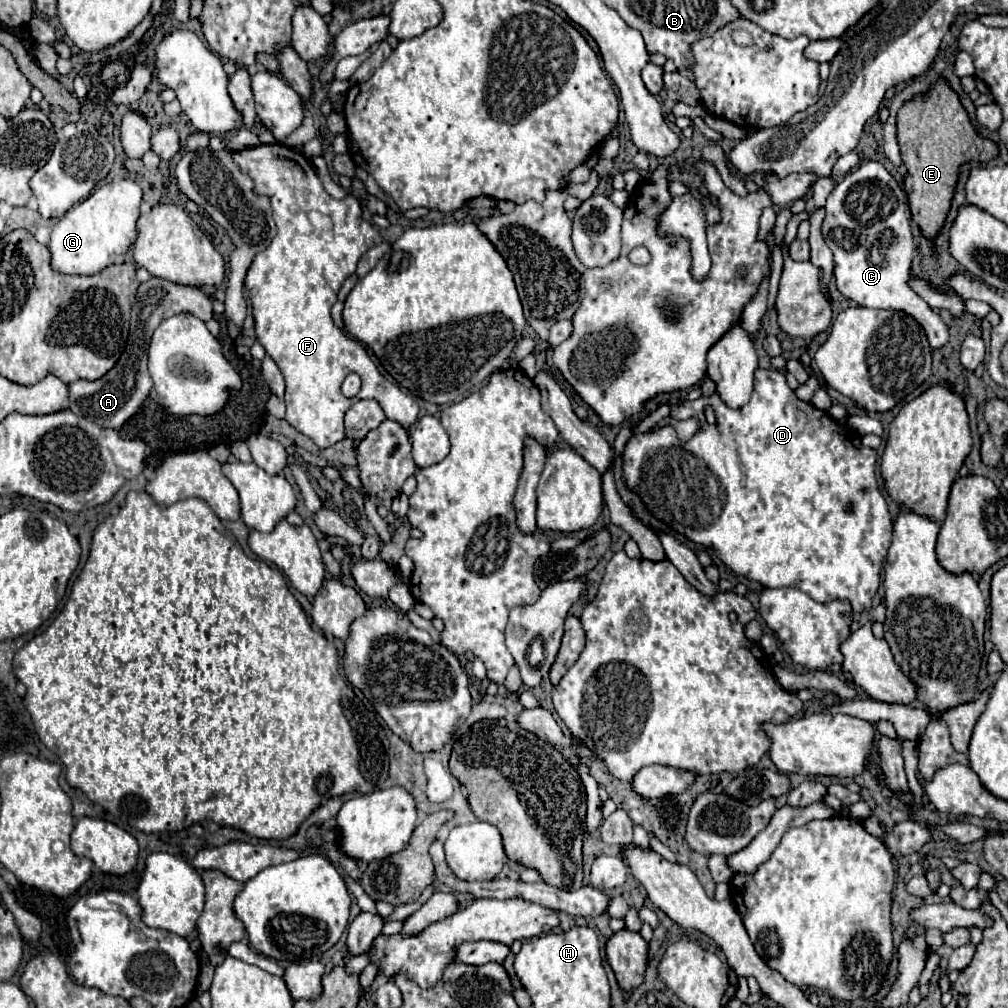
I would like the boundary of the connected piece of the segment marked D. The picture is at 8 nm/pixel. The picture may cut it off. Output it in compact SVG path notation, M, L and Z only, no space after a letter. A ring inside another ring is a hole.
M758 369L756 377L754 377L754 393L748 405L744 405L742 409L730 409L726 407L718 395L710 395L710 397L700 397L696 401L688 401L680 407L672 407L672 417L684 421L690 417L698 417L702 423L700 433L696 433L690 441L682 443L676 435L674 427L662 427L660 431L654 433L642 433L642 435L634 435L626 449L624 449L624 479L628 483L628 487L636 493L642 495L646 507L668 525L668 529L672 533L680 533L688 539L692 539L694 543L712 547L716 551L716 555L720 557L722 563L726 563L732 571L736 571L738 575L750 577L758 583L762 583L764 587L796 587L804 593L808 593L812 599L826 603L826 601L834 601L834 599L848 599L852 603L854 613L860 613L864 609L870 607L872 597L876 595L878 587L880 587L880 573L884 567L884 559L886 559L886 551L890 547L892 541L892 517L888 511L888 503L878 487L878 479L876 479L876 451L870 447L864 447L860 443L860 435L856 431L850 429L848 435L848 427L836 423L826 411L816 409L812 403L800 401L794 391L786 385L786 377L782 371L776 369ZM704 405L712 405L714 413L716 413L716 425L708 425L704 419ZM852 505L852 513L846 511L846 507Z

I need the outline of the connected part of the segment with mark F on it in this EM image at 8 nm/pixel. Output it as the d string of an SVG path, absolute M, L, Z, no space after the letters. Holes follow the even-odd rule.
M272 143L240 151L224 147L224 151L228 151L240 171L254 181L254 193L266 195L270 199L274 221L278 227L278 233L270 245L252 259L252 265L246 273L244 289L256 321L256 337L286 379L286 421L300 433L308 435L318 447L330 447L344 439L342 417L346 409L360 399L374 399L388 419L394 419L404 429L408 429L418 418L418 404L413 395L405 392L396 383L388 381L378 371L364 345L356 339L350 339L342 329L334 325L330 317L330 309L336 303L338 289L344 279L356 271L360 255L366 253L370 247L382 243L382 235L368 221L364 221L360 201L354 195L346 195L344 199L332 199L324 191L322 181L310 159L294 147ZM348 373L358 373L362 379L362 391L352 399L344 397L340 391L340 385Z

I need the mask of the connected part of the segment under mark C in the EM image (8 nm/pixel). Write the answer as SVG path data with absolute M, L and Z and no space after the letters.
M866 161L834 187L824 207L826 219L822 223L822 233L834 253L838 291L856 301L860 307L908 313L922 325L930 345L934 349L942 347L948 341L946 323L908 285L914 241L910 231L908 197L896 179L884 169L882 163Z

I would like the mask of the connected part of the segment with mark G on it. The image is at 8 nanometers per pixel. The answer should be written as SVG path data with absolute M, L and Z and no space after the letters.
M132 179L110 181L96 187L96 191L88 199L76 203L54 225L48 245L52 253L52 269L70 275L94 275L100 273L104 267L112 265L114 259L124 255L136 241L140 203L142 189Z

